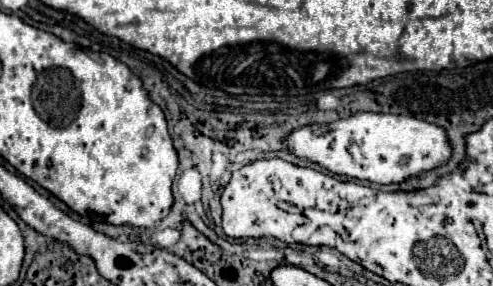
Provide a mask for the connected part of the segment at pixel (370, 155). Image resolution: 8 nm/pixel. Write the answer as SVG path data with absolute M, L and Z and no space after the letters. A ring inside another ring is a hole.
M355 112L331 124L307 124L289 132L285 136L285 144L293 156L307 158L333 174L375 184L399 184L409 176L441 166L451 156L451 146L443 128L403 114Z

